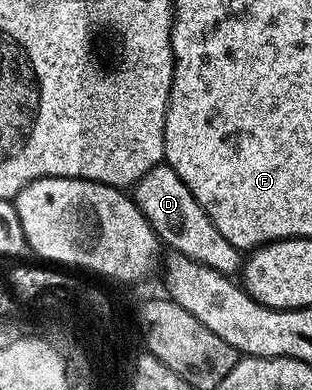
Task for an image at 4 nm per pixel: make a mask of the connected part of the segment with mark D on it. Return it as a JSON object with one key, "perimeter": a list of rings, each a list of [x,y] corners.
{"perimeter":[[[164,162],[146,173],[132,190],[134,202],[152,224],[159,241],[173,253],[182,254],[194,262],[220,271],[222,274],[237,275],[244,264],[241,251],[235,249],[230,241],[212,223],[191,190],[177,176],[175,170]]]}

